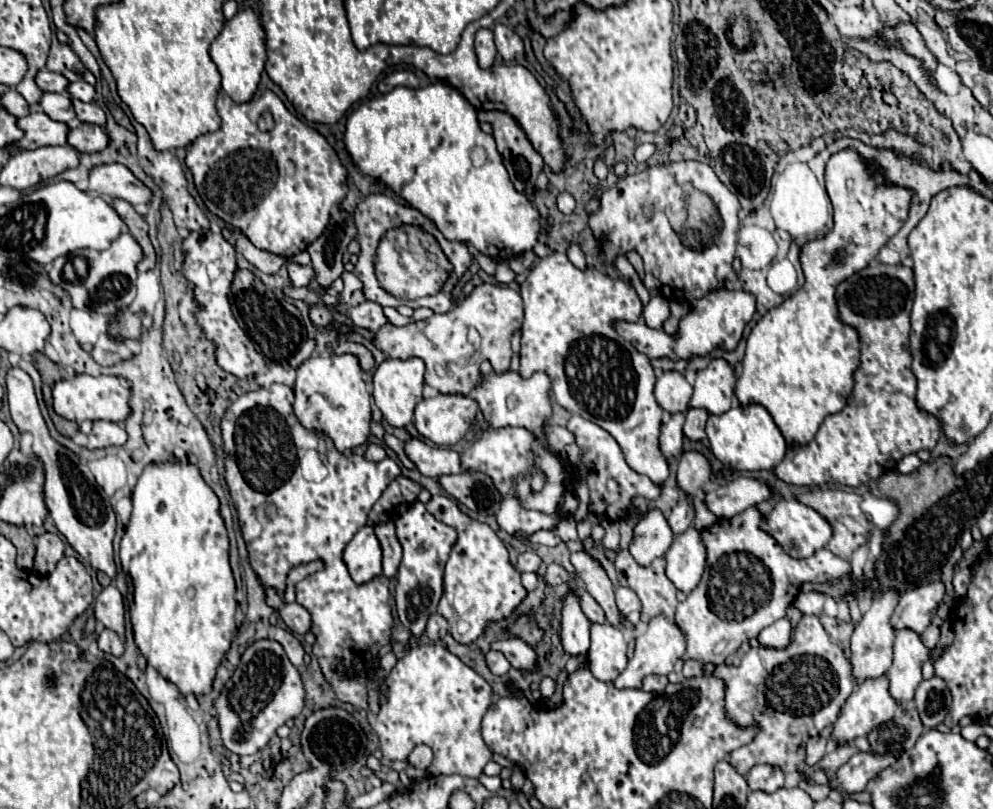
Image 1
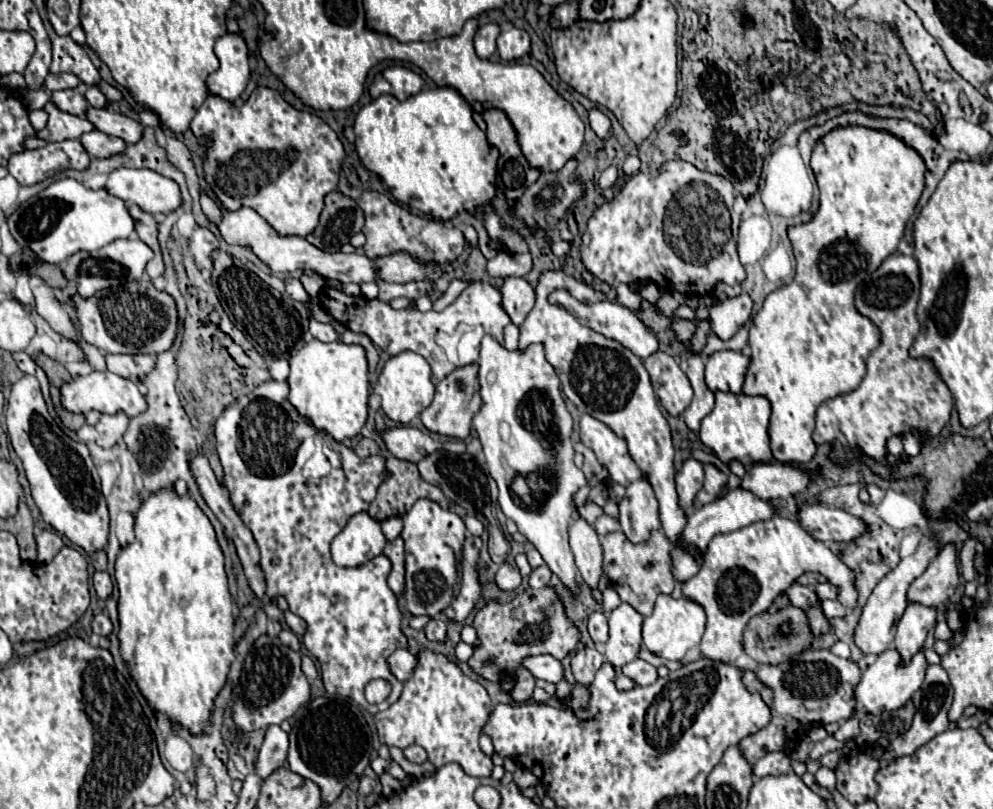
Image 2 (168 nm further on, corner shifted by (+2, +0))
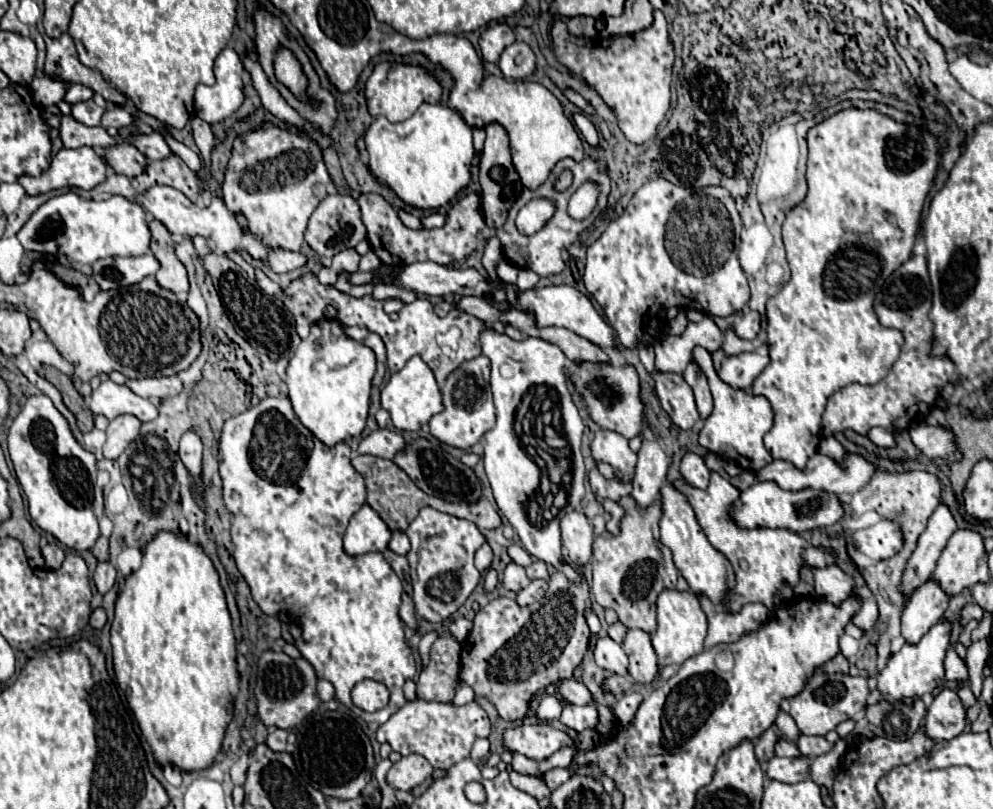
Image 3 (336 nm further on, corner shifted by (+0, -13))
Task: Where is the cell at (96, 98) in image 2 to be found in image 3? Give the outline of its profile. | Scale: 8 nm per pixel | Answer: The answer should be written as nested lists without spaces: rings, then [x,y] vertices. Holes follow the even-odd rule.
[[[110,105],[102,116],[102,126],[106,130],[118,130],[122,126],[130,126],[134,122],[132,114],[126,112],[124,106]]]

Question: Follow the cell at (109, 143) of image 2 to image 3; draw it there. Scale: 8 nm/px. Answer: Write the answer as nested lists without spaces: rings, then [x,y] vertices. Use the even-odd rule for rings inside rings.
[[[126,142],[108,148],[104,160],[108,166],[114,168],[114,172],[124,176],[138,176],[146,170],[146,156],[136,146]]]

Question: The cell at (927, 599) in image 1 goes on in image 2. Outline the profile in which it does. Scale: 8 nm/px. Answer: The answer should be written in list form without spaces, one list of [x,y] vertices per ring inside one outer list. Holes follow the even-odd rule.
[[[946,545],[926,571],[910,585],[908,601],[924,607],[940,607],[946,603],[958,585],[958,565],[954,545]]]

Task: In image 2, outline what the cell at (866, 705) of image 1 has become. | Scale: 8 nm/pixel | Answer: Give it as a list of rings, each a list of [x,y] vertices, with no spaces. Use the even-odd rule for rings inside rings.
[[[888,649],[888,653],[882,653],[880,657],[876,657],[876,661],[862,673],[862,679],[854,693],[856,709],[862,709],[864,713],[870,713],[870,715],[882,715],[884,711],[900,709],[912,697],[912,693],[920,689],[924,681],[924,671],[926,671],[926,661],[922,651],[916,653],[916,657],[912,657],[908,665],[900,667],[900,655],[896,653],[896,649]]]

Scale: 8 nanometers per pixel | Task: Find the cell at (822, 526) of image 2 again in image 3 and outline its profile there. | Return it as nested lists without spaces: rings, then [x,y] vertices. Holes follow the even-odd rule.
[[[878,522],[866,530],[856,530],[850,534],[848,544],[858,552],[870,556],[872,560],[886,560],[900,552],[904,538],[896,524]]]

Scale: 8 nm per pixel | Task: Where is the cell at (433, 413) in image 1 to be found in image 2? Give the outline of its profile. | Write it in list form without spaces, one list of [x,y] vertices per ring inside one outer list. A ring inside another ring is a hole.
[[[466,365],[464,369],[452,371],[440,383],[436,383],[436,393],[432,403],[420,413],[424,427],[432,433],[466,439],[470,433],[472,415],[480,409],[480,395],[478,395],[478,381],[476,381],[476,365]]]

